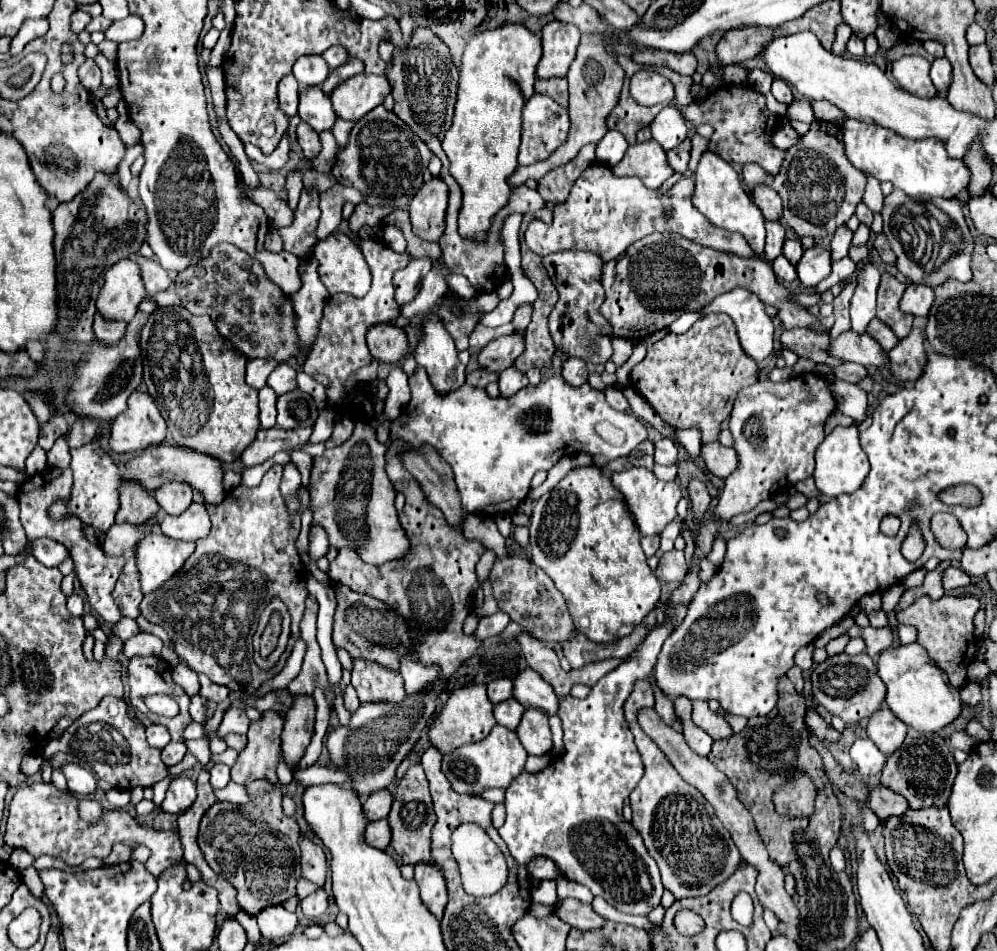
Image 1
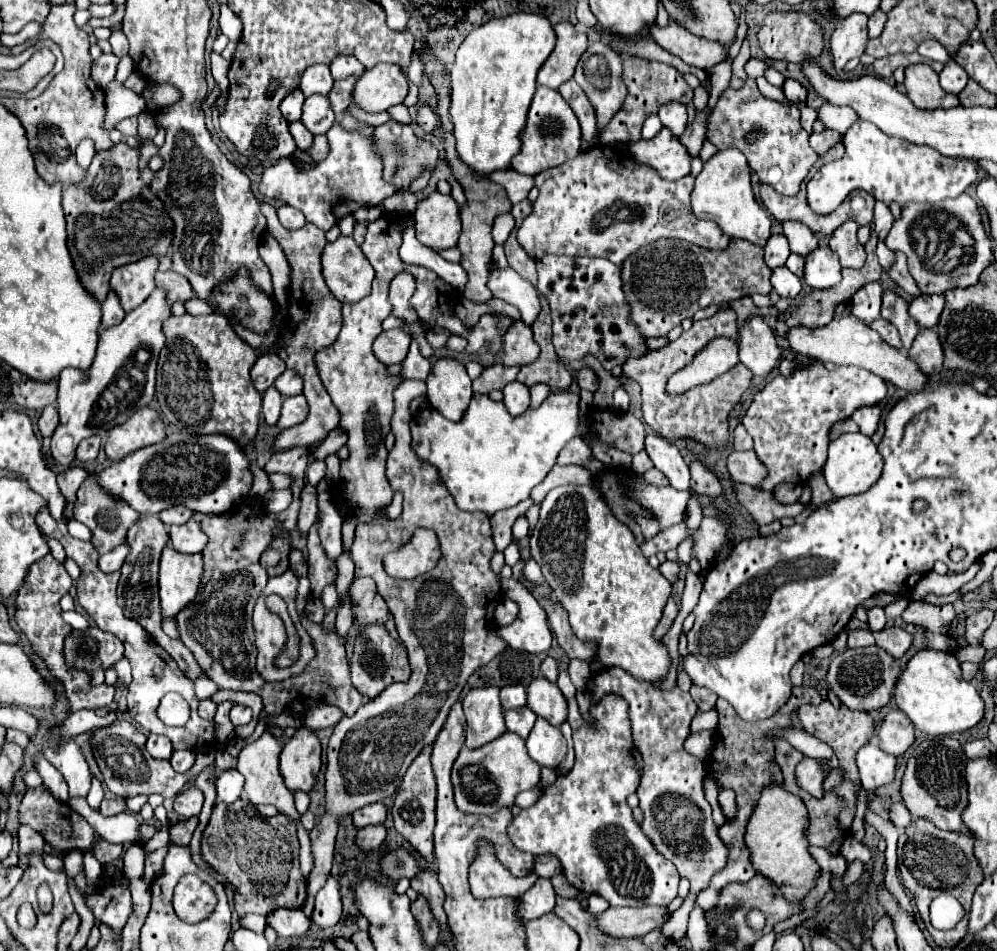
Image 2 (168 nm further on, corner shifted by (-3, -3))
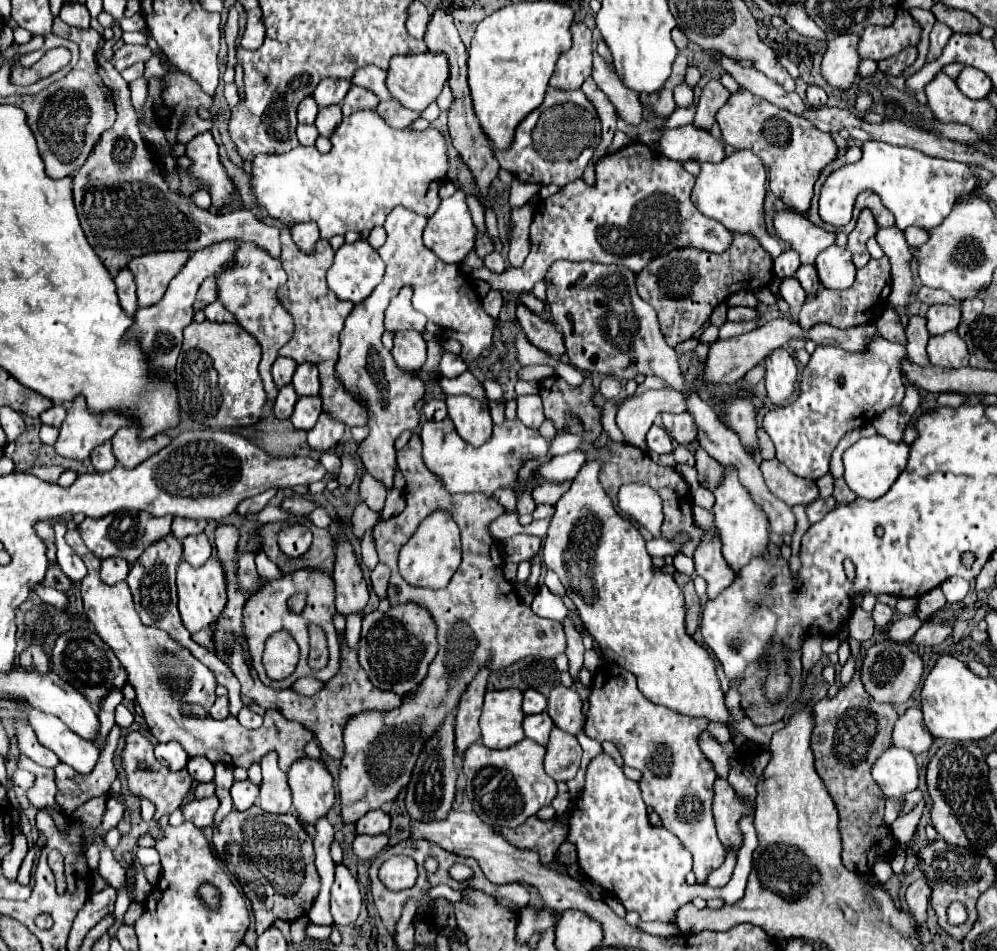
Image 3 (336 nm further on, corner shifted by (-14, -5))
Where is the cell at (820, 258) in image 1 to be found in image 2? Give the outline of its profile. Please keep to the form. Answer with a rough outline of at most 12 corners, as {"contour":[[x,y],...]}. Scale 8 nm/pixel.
{"contour":[[829,247],[805,257],[805,283],[827,289],[841,281],[839,257]]}

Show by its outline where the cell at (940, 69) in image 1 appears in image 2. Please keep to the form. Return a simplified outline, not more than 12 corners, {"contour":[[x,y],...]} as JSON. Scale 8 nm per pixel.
{"contour":[[955,61],[943,67],[939,83],[955,95],[965,89],[967,71]]}

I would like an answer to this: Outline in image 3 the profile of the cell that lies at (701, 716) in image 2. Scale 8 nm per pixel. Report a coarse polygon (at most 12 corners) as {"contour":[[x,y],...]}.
{"contour":[[702,733],[700,747],[718,777],[726,779],[732,741],[722,746]]}

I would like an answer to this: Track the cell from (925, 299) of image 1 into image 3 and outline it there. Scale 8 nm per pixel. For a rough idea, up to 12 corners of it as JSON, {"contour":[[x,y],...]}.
{"contour":[[960,307],[928,309],[930,335],[944,335],[960,325]]}

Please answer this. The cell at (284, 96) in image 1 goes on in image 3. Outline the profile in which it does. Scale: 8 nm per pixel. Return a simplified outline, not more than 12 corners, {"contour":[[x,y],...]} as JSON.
{"contour":[[314,97],[298,105],[298,123],[314,123],[318,105]]}

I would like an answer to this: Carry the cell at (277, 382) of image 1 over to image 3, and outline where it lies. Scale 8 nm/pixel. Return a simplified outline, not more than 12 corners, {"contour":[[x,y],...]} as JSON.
{"contour":[[314,363],[298,365],[292,385],[298,395],[318,395]]}

